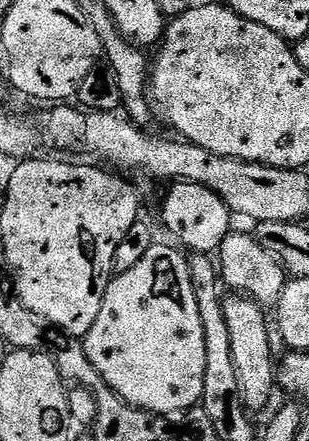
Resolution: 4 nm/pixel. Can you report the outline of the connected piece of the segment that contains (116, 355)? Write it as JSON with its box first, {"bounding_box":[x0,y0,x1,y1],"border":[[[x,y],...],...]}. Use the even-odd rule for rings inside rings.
{"bounding_box":[82,244,206,416],"border":[[[154,244],[150,248],[150,252],[146,252],[146,256],[142,256],[142,260],[138,260],[138,264],[134,264],[134,268],[113,277],[106,288],[106,296],[102,300],[102,312],[98,312],[98,320],[94,320],[94,328],[90,328],[90,332],[82,340],[86,348],[86,356],[90,356],[90,364],[94,364],[94,368],[102,376],[104,383],[115,394],[122,396],[124,402],[154,412],[158,416],[199,407],[206,376],[206,336],[202,332],[202,316],[198,316],[198,300],[194,300],[194,284],[190,284],[188,258],[175,245],[172,246]]]}

